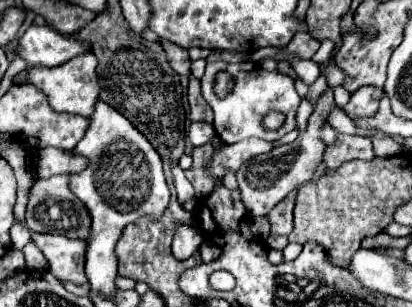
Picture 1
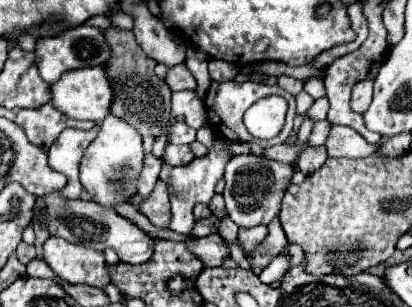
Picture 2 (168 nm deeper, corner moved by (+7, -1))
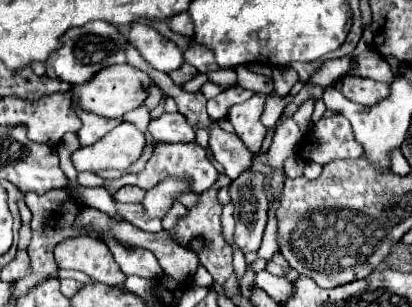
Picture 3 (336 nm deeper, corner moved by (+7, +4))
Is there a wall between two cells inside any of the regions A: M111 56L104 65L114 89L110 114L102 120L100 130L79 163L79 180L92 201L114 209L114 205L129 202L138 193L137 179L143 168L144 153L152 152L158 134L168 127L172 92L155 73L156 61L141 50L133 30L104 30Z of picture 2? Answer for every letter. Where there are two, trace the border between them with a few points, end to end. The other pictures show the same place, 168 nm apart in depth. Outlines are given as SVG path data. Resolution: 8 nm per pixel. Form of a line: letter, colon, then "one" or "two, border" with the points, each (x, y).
A: two, border (110, 114), (112, 113), (126, 120), (139, 133), (142, 148), (145, 152)

